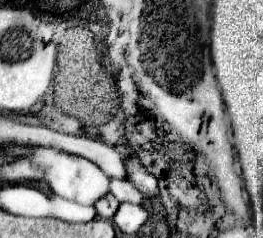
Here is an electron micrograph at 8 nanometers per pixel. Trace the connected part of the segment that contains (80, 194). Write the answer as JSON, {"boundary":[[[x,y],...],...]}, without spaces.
{"boundary":[[[35,147],[31,149],[31,163],[41,167],[43,177],[39,181],[45,183],[53,193],[57,193],[63,199],[83,203],[83,205],[93,205],[97,199],[109,193],[109,177],[95,163],[79,155],[69,155],[69,153],[47,149],[47,147]]]}

